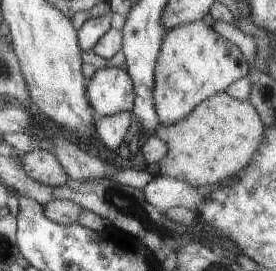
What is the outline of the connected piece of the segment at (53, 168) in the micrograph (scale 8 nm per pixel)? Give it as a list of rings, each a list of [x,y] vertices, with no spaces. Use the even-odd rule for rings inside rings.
[[[34,149],[30,152],[19,154],[18,161],[25,174],[31,180],[52,186],[63,186],[69,180],[69,176],[61,162],[55,158],[55,154],[44,149]]]

